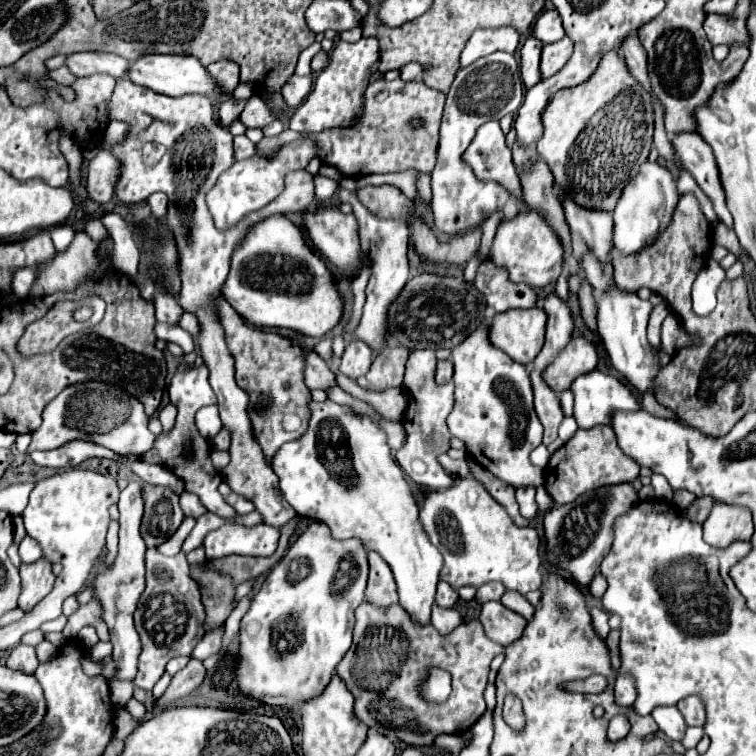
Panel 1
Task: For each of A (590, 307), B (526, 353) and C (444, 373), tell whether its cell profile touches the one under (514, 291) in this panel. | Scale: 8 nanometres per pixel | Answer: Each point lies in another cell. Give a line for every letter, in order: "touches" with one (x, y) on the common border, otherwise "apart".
A: apart
B: touches (516, 308)
C: apart

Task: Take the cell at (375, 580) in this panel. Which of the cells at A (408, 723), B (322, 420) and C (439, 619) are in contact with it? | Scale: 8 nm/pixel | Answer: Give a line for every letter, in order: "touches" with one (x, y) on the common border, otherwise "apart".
A: touches (378, 606)
B: touches (391, 571)
C: apart

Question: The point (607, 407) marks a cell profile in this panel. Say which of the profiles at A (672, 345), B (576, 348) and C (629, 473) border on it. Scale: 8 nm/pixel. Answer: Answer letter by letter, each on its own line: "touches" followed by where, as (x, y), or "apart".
A: apart
B: touches (578, 376)
C: touches (594, 426)

